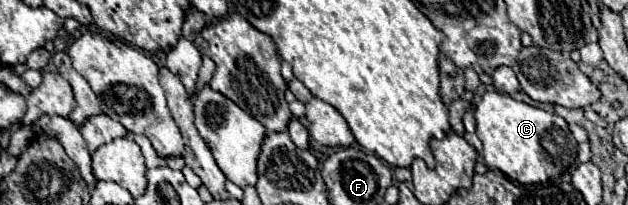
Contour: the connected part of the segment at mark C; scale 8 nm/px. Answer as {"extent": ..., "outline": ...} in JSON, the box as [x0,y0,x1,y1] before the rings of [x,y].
{"extent":[474,91,578,185],"outline":[[[486,91],[476,105],[474,117],[476,135],[484,145],[482,155],[486,165],[500,169],[512,181],[526,185],[556,179],[576,161],[578,143],[572,137],[568,123],[556,113],[514,101],[506,93]]]}

